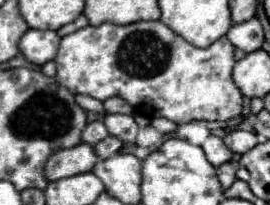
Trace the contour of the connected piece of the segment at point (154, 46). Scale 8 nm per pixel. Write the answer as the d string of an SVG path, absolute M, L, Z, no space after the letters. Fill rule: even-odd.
M161 20L135 22L127 26L117 24L85 26L61 38L59 52L55 58L57 64L55 80L73 94L87 94L101 102L105 102L111 96L121 96L147 118L163 116L175 124L185 124L193 120L229 120L239 116L243 108L243 96L231 78L231 70L235 66L233 52L235 48L225 36L221 36L207 48L197 48L185 42L173 30L169 30Z

